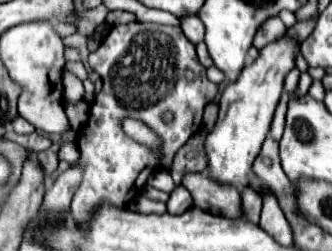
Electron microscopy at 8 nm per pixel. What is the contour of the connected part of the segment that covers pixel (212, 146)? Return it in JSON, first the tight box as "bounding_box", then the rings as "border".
{"bounding_box":[206,33,300,187],"border":[[[288,33],[272,43],[268,43],[266,47],[260,49],[256,61],[252,65],[246,65],[238,79],[234,83],[228,83],[222,97],[220,97],[220,117],[216,127],[212,129],[212,133],[206,139],[206,153],[208,153],[208,167],[210,167],[210,175],[220,181],[220,183],[232,183],[234,187],[246,187],[248,185],[248,175],[252,171],[252,163],[256,159],[256,155],[260,153],[260,147],[270,131],[270,123],[272,123],[272,115],[276,111],[276,105],[280,101],[282,95],[282,87],[284,87],[284,79],[286,75],[296,67],[296,57],[300,53],[300,43],[298,39],[292,39]]]}

